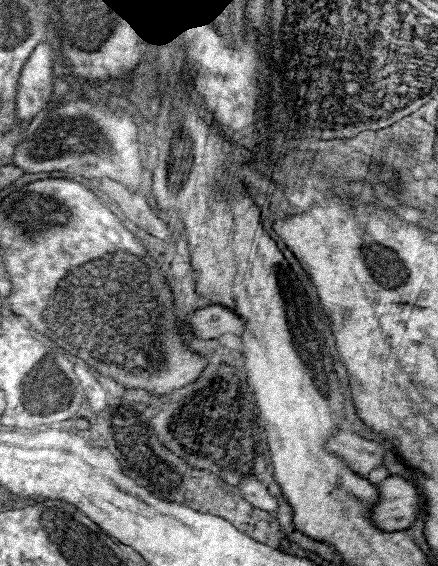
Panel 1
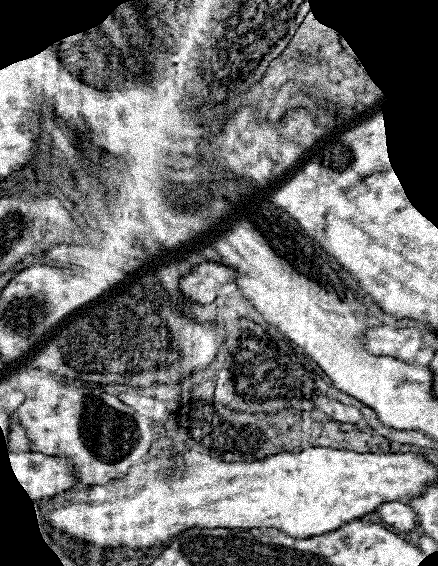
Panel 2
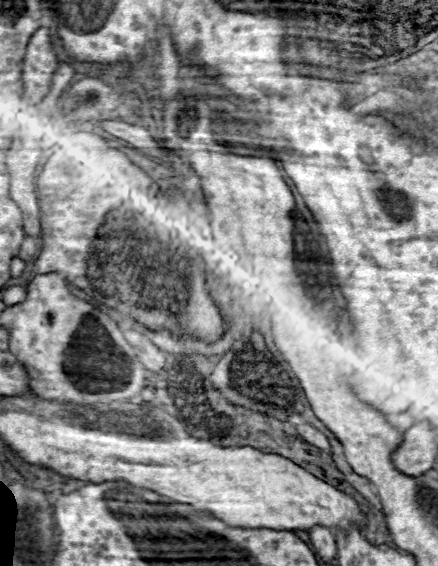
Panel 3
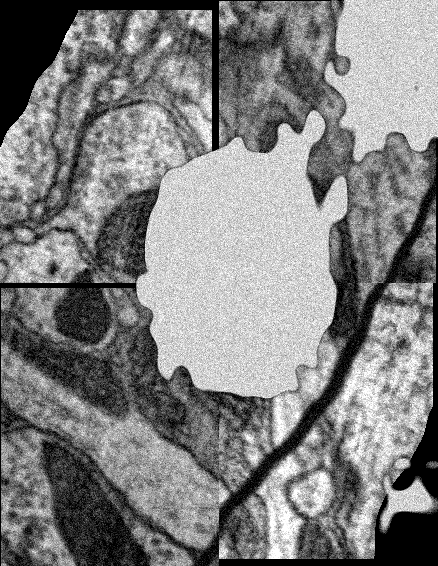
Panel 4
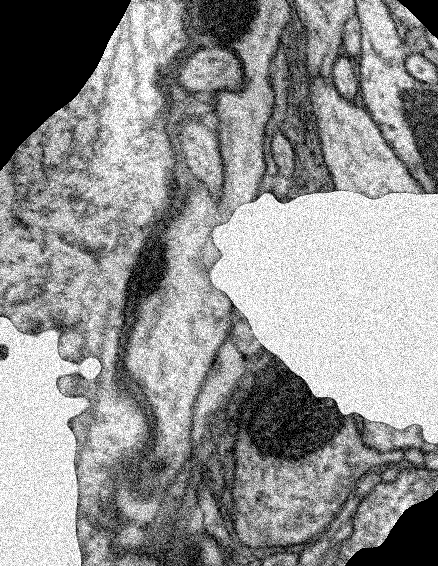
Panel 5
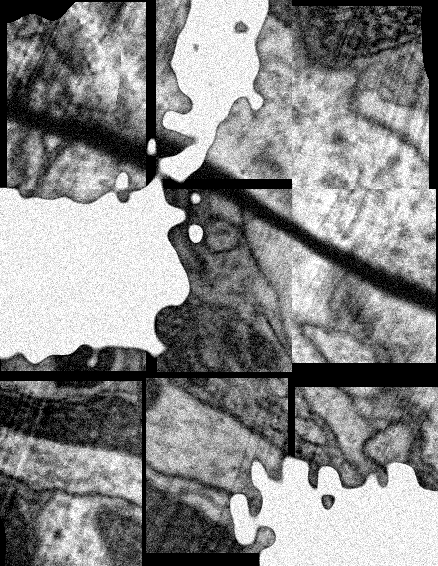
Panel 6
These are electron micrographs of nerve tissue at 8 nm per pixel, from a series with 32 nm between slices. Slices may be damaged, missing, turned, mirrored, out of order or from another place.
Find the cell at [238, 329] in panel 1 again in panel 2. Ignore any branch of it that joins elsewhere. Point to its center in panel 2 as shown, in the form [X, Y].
[204, 285]

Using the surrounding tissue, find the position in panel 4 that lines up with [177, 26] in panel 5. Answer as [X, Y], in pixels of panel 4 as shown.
[347, 530]

